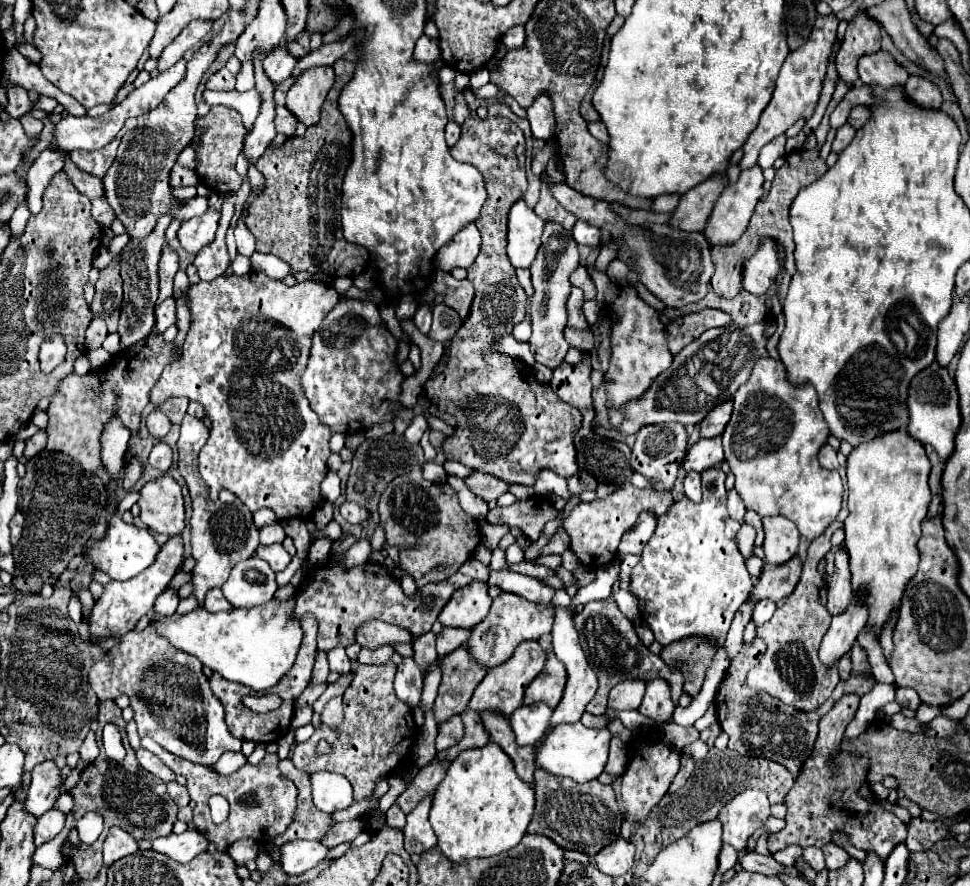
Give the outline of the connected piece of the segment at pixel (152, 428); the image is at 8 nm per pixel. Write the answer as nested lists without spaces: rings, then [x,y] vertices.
[[[153,410],[149,416],[147,416],[147,428],[149,432],[155,436],[155,438],[163,438],[169,428],[171,428],[171,420],[161,412],[161,410]]]

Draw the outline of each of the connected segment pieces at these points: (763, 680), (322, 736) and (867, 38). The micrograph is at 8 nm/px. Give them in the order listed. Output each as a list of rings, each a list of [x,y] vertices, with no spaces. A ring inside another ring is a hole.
[[[834,521],[819,538],[815,538],[809,546],[807,560],[803,562],[803,574],[795,588],[795,592],[787,598],[783,606],[779,606],[773,618],[757,628],[757,636],[767,642],[767,652],[763,654],[761,662],[747,672],[749,688],[757,692],[767,692],[773,698],[779,698],[785,704],[795,706],[797,710],[811,712],[819,708],[833,692],[839,682],[837,668],[827,668],[817,656],[819,644],[829,630],[831,616],[825,608],[827,602],[827,582],[817,572],[819,560],[831,550],[831,534],[844,524]]]
[[[385,662],[381,666],[359,666],[351,686],[343,694],[343,724],[339,724],[337,728],[321,724],[307,742],[293,748],[293,764],[309,774],[317,770],[343,774],[353,786],[355,802],[371,798],[377,780],[389,776],[399,766],[407,766],[411,758],[411,748],[417,742],[417,726],[411,706],[407,702],[401,702],[393,692],[395,672],[397,666],[393,662]],[[319,740],[327,740],[333,746],[333,752],[325,756],[315,754],[315,746]]]
[[[859,12],[853,18],[853,22],[849,24],[845,40],[835,58],[839,80],[845,82],[847,86],[853,86],[859,80],[857,60],[861,56],[879,52],[879,46],[881,46],[879,30],[881,30],[881,26],[863,12]]]

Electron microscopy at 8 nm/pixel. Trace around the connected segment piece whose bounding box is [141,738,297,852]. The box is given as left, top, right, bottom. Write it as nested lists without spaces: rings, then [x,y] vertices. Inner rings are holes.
[[[141,738],[141,746],[147,748],[149,752],[153,752],[155,756],[159,756],[163,760],[163,764],[167,764],[175,774],[181,774],[187,778],[187,790],[189,790],[191,800],[195,802],[193,822],[197,824],[197,832],[201,832],[209,842],[213,842],[219,852],[225,852],[235,840],[245,838],[245,836],[251,836],[257,842],[271,842],[275,836],[283,834],[287,830],[287,826],[293,822],[295,804],[297,804],[297,788],[289,778],[285,778],[279,772],[277,754],[267,754],[255,766],[245,764],[237,772],[233,772],[229,776],[221,776],[221,774],[213,772],[209,766],[199,766],[199,764],[191,764],[183,758],[175,758],[171,752],[161,748],[151,738]],[[213,794],[221,794],[229,802],[229,816],[221,824],[211,822],[209,796],[213,796]]]

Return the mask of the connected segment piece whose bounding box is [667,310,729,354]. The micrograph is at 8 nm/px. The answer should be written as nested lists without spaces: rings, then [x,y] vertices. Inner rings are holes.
[[[703,310],[693,316],[683,316],[681,320],[673,322],[667,328],[667,340],[669,340],[669,350],[677,354],[681,348],[697,340],[705,330],[709,328],[721,328],[729,324],[729,316],[721,310]]]

